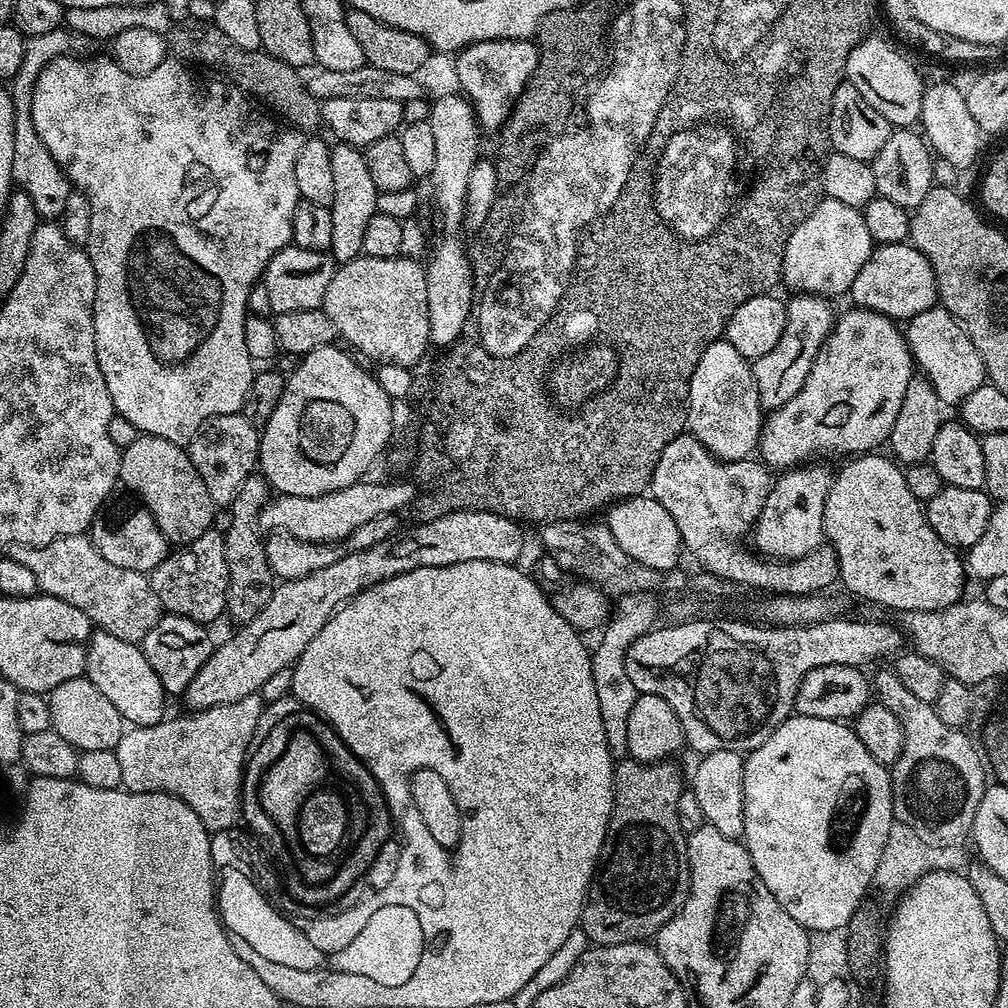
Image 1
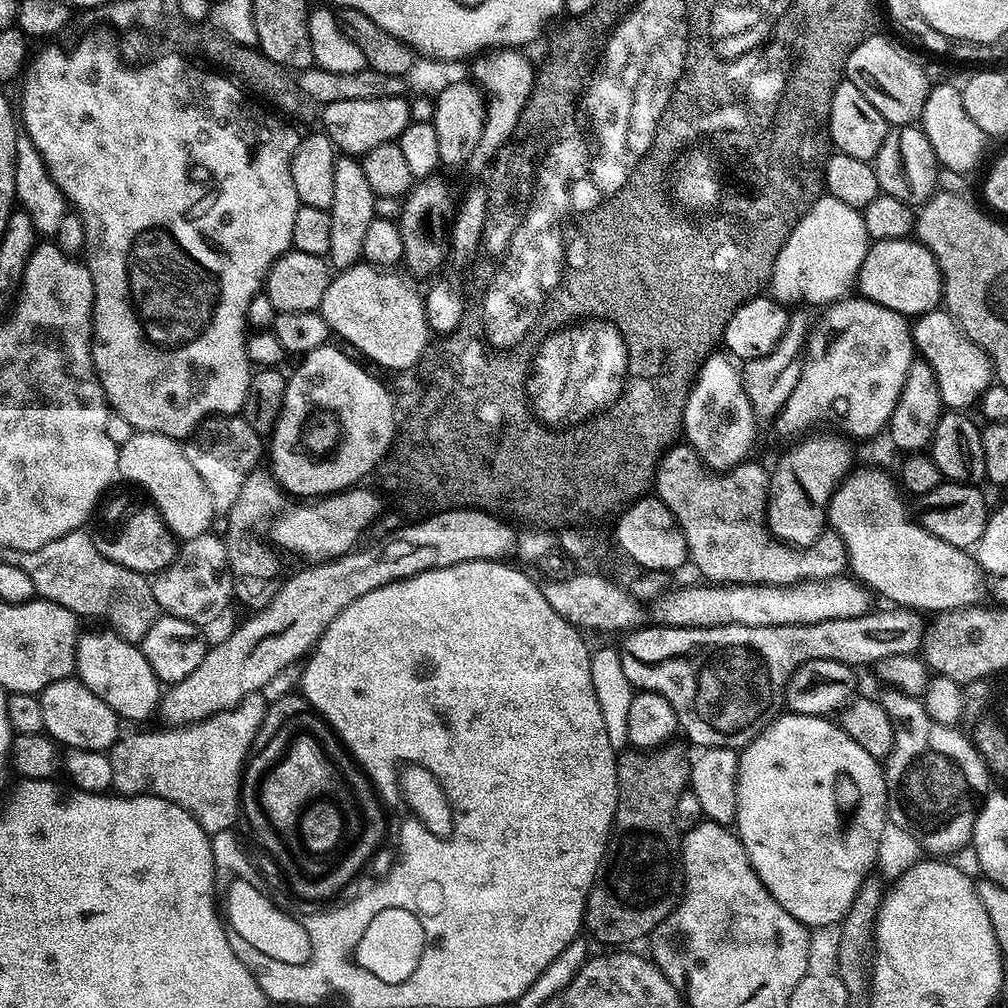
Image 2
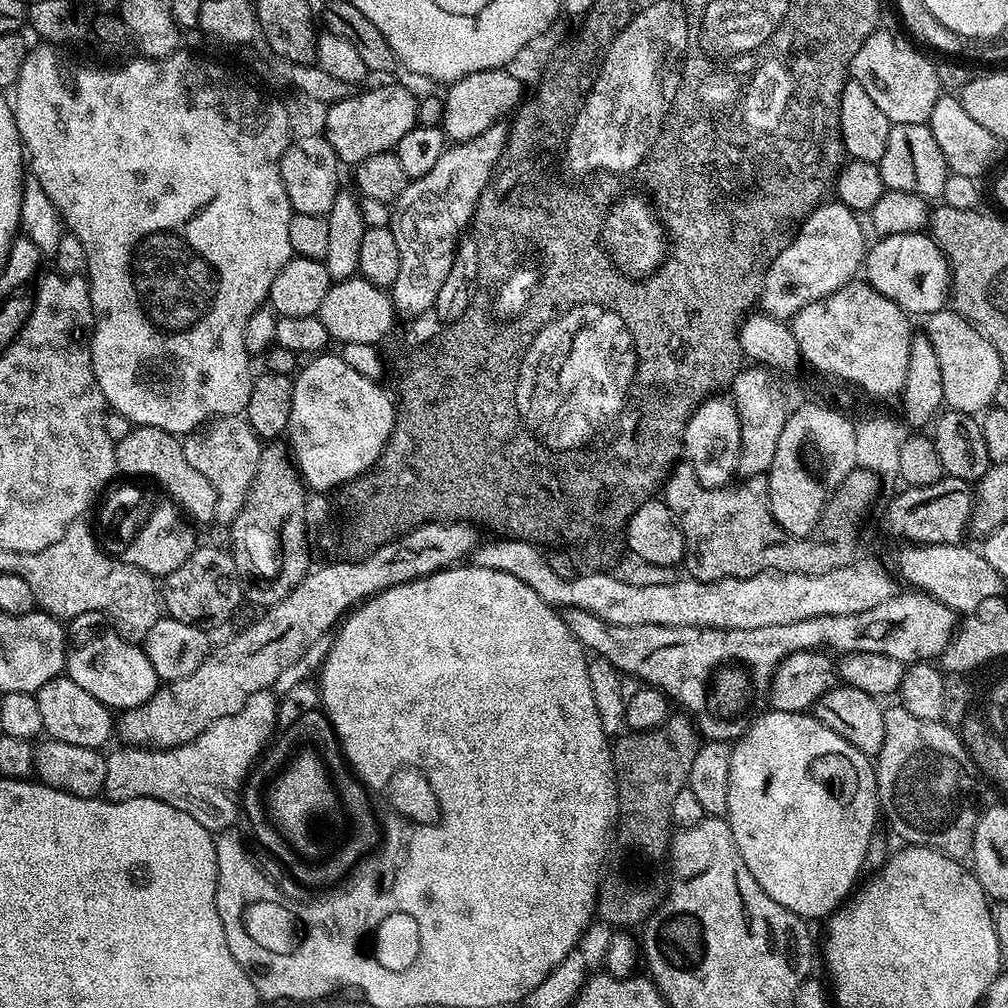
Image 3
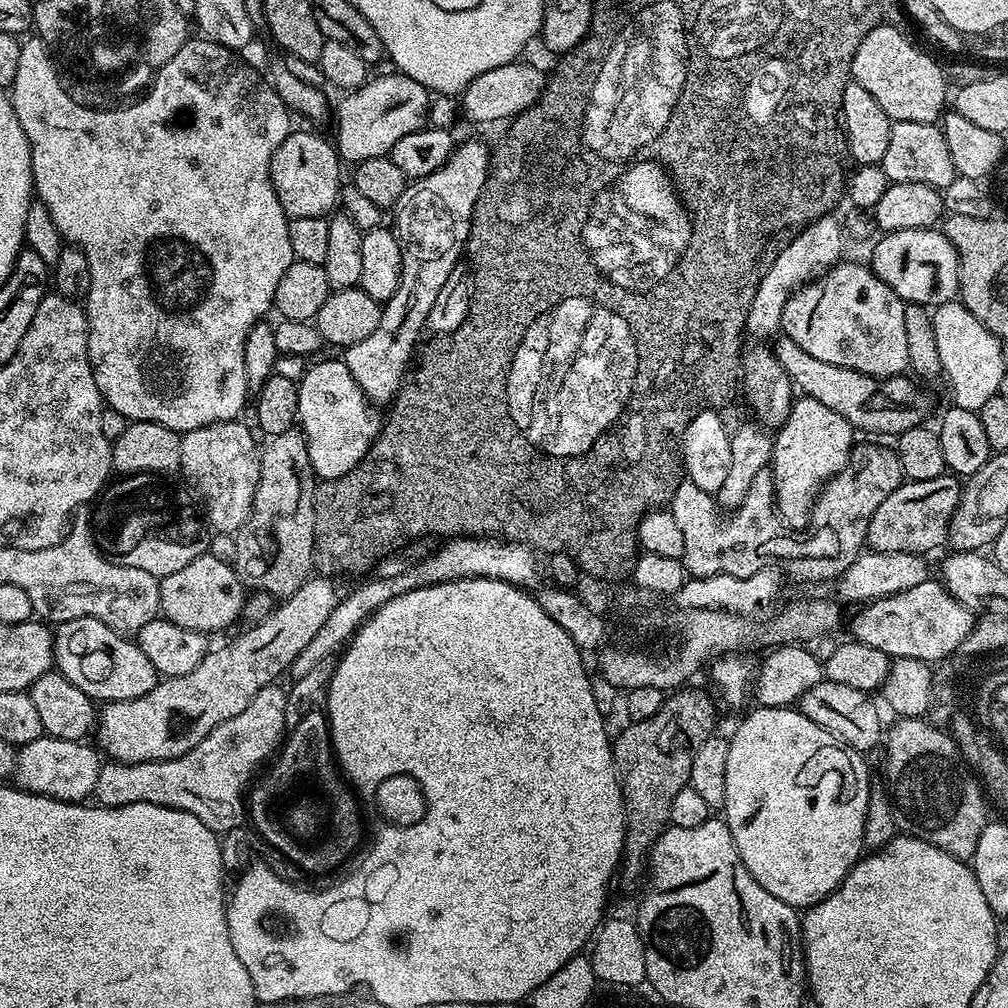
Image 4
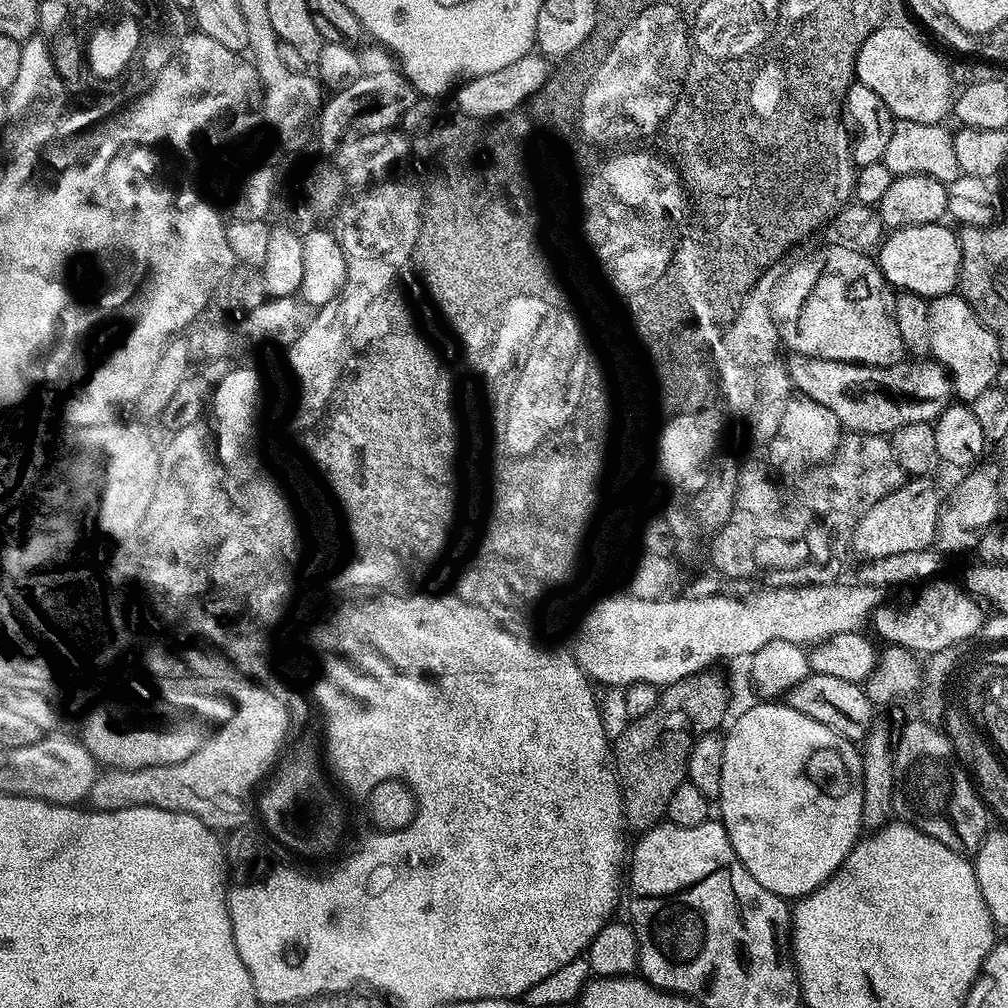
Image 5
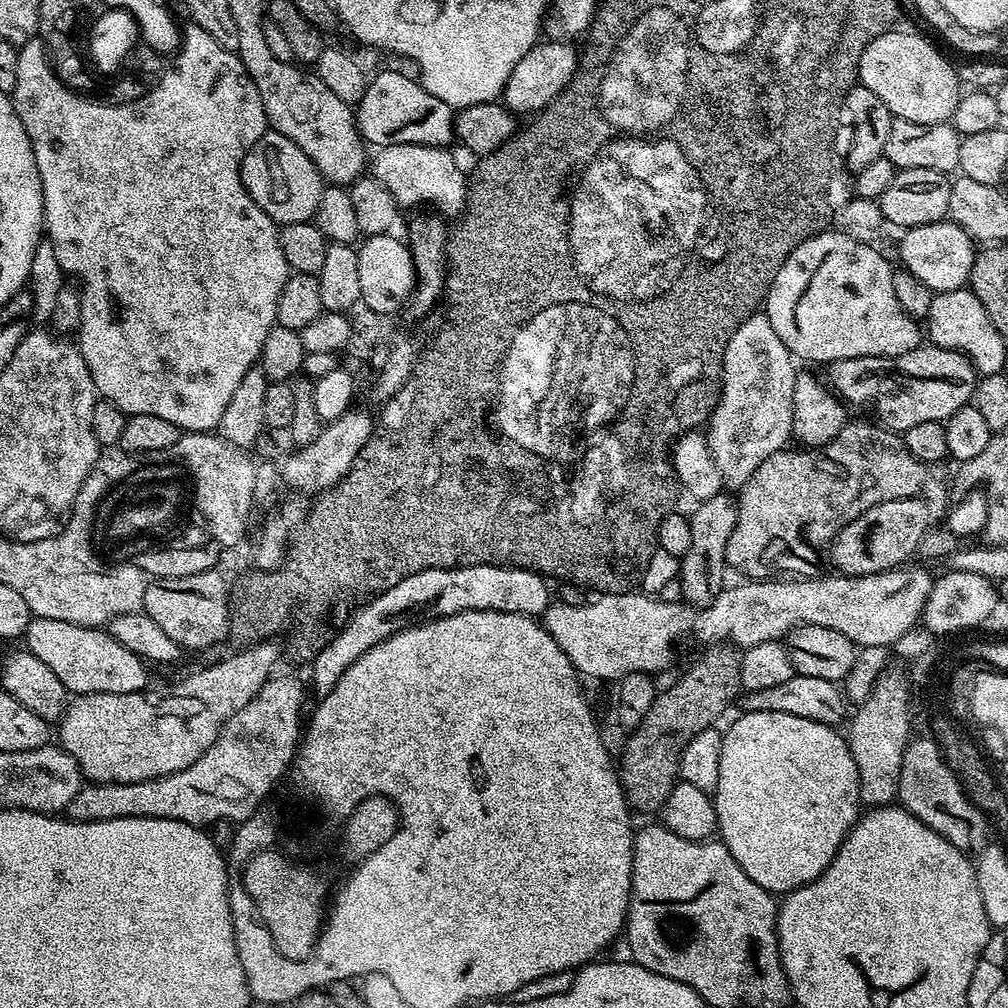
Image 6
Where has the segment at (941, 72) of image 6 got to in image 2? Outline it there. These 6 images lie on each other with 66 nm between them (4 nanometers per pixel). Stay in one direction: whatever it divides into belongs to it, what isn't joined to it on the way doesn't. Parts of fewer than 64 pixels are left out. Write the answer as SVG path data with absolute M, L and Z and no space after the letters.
M869 34L850 54L844 67L845 77L866 94L874 110L886 118L889 126L915 125L926 106L929 82L923 67L915 64L898 45L884 36Z

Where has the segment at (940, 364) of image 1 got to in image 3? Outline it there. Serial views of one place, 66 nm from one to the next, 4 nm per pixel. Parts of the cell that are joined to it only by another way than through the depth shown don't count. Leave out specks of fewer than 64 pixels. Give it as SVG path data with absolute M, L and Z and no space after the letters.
M955 310L934 312L927 317L926 324L926 335L942 366L945 405L953 412L969 414L980 414L993 407L994 394L1006 378L1006 373L1002 370L1002 358L998 358L998 350L994 350L992 343Z

